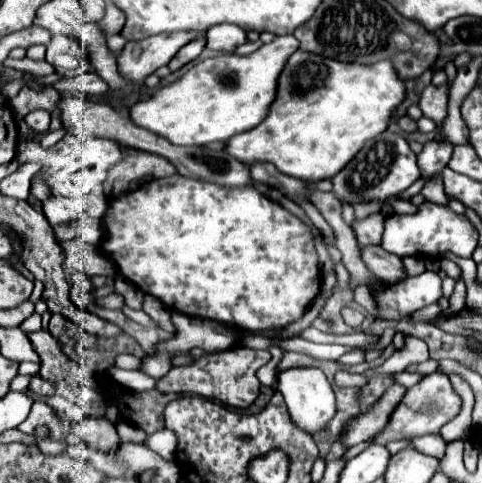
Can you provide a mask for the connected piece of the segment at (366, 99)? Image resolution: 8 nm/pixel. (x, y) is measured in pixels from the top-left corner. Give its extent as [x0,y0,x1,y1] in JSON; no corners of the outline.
[225,49,405,183]

